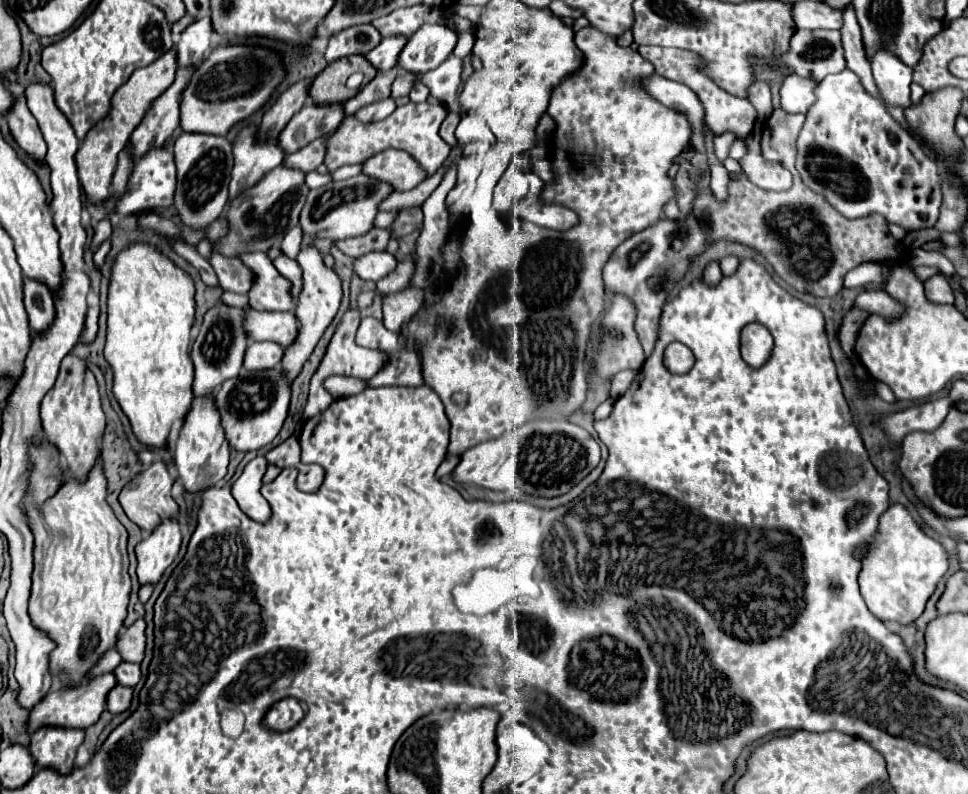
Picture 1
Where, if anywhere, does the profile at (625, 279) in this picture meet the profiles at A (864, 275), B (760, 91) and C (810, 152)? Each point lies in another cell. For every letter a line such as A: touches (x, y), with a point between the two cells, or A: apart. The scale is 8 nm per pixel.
A: touches (855, 267)
B: touches (771, 97)
C: touches (823, 195)

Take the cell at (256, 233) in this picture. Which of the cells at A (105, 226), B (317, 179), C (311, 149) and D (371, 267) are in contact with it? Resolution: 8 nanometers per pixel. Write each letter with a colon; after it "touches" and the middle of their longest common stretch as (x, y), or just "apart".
A: apart
B: touches (306, 182)
C: touches (294, 167)
D: apart

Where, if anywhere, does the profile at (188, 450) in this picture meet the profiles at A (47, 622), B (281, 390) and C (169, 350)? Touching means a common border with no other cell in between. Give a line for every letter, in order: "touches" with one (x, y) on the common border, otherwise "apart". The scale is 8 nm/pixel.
A: apart
B: touches (221, 421)
C: touches (189, 408)

